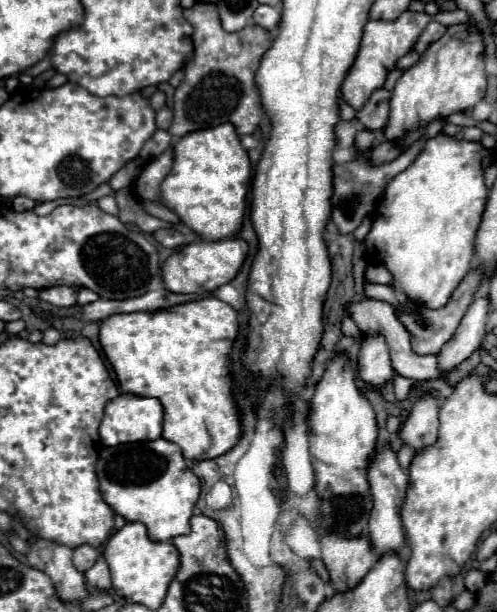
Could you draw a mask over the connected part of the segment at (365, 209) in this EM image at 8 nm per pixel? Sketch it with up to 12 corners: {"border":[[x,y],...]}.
{"border":[[414,142],[394,162],[368,154],[334,166],[332,222],[352,234],[388,182],[424,148]]}

